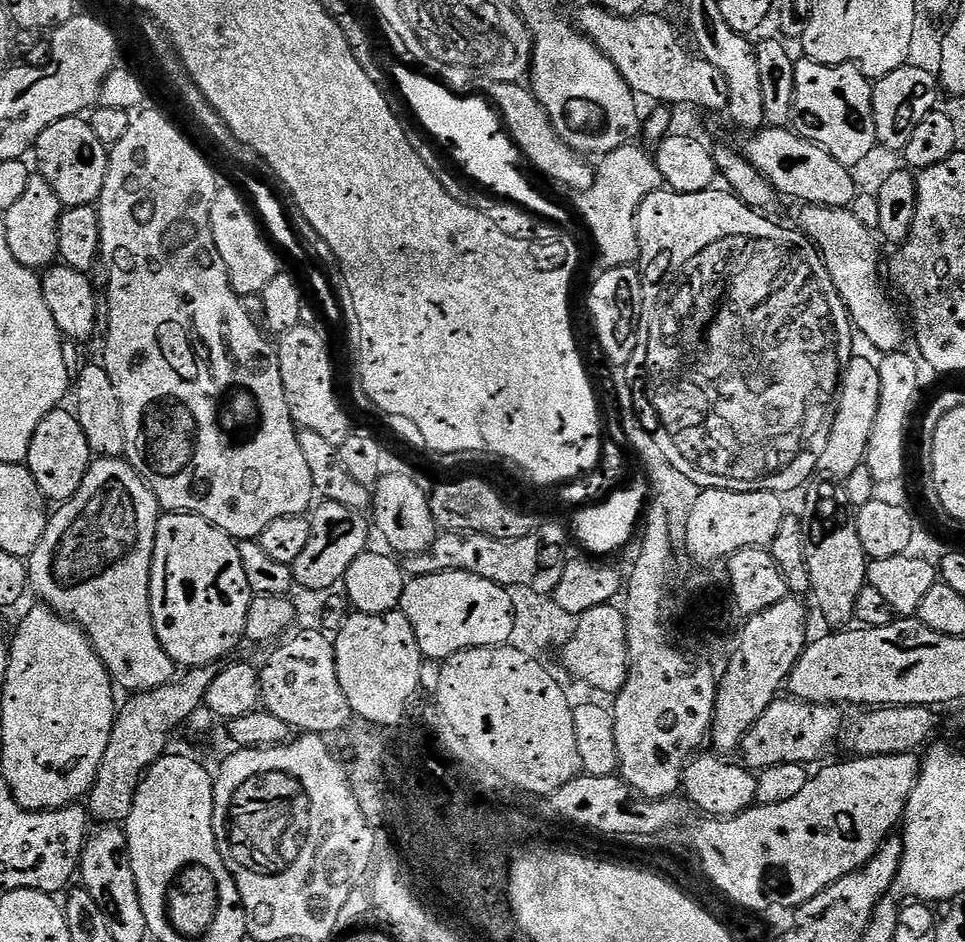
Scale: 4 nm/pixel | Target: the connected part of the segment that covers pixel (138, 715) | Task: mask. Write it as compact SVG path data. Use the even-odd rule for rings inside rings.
M207 664L201 668L193 668L191 670L185 671L183 675L179 678L173 678L169 684L163 684L158 686L154 690L149 692L137 692L135 694L129 695L127 697L128 701L123 701L122 707L119 709L118 715L116 717L116 725L112 727L112 733L110 734L110 742L106 742L106 754L102 754L102 766L98 766L98 778L94 782L91 792L88 793L86 797L86 807L90 813L91 819L93 821L99 822L100 824L115 824L119 825L121 822L127 821L130 810L134 806L134 798L136 797L136 791L138 786L144 781L144 774L150 770L150 766L154 766L154 762L158 762L160 757L165 755L169 751L168 743L172 740L172 731L175 730L179 724L183 725L190 718L190 714L194 710L198 710L204 704L204 695L206 690L210 686L210 682L214 682L214 678L220 672L220 664Z

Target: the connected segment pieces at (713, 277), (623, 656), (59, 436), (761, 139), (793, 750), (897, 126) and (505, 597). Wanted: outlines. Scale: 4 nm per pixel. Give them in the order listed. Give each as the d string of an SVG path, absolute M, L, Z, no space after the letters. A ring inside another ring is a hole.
M661 190L659 192L651 193L645 197L645 199L638 206L638 210L636 212L636 222L638 246L640 247L638 271L640 274L640 281L644 287L644 310L642 313L642 324L646 329L646 340L648 336L648 353L644 356L645 362L648 363L648 396L652 399L652 408L656 411L656 416L660 419L661 426L668 431L668 440L672 443L672 446L670 445L672 462L674 466L683 472L683 474L686 474L691 481L696 482L701 490L705 488L717 488L718 490L730 490L731 492L775 492L777 494L785 494L784 492L792 492L795 488L802 487L801 489L803 489L805 485L813 479L813 477L811 478L812 471L815 473L817 469L819 469L822 453L826 450L826 442L830 442L830 430L834 426L833 416L836 413L836 401L840 399L840 383L844 377L846 366L851 362L854 355L854 349L852 349L852 336L854 337L852 319L848 317L846 306L842 302L842 298L838 294L838 290L834 286L834 282L826 270L824 260L820 256L819 248L817 248L811 240L807 238L799 238L800 240L787 240L787 237L790 234L788 229L783 228L780 224L775 224L772 220L767 220L767 218L764 217L767 215L765 215L763 211L752 208L748 204L744 204L741 200L739 200L739 198L737 198L737 196L733 196L731 191L668 191L669 190ZM688 228L692 228L692 232L696 232L696 240L700 240L700 232L708 232L708 236L704 236L704 240L712 240L712 242L704 244L704 246L702 246L702 250L698 250L698 252L694 252L690 258L686 258L686 260L688 260L688 262L686 262L686 264L688 264L686 268L684 268L684 262L682 262L682 268L678 268L678 262L670 262L670 264L668 264L668 262L664 262L664 260L668 260L668 252L676 252L676 232L680 232L680 236L684 236L684 232L688 232Z
M615 603L586 610L575 621L573 634L562 645L564 668L573 681L588 683L601 694L615 694L622 690L628 677L628 631L623 611Z
M61 406L46 414L46 418L38 422L34 438L30 438L26 463L30 474L34 474L34 482L38 482L38 490L42 490L44 499L49 502L63 502L78 494L78 486L82 486L82 478L86 478L86 470L94 459L79 418L75 411L66 409Z
M765 126L753 131L743 155L764 175L781 197L793 196L793 201L805 204L821 204L827 208L848 208L856 197L858 185L853 173L838 162L822 146L802 138L787 127Z
M777 698L772 701L766 714L750 726L750 730L744 735L744 741L740 743L738 752L742 757L742 763L749 770L763 770L770 766L782 766L783 764L802 764L812 766L819 756L824 756L828 752L828 747L832 743L839 741L842 736L842 729L845 727L845 717L840 717L841 709L831 704L807 704L804 700L795 698Z
M909 62L904 67L886 74L872 86L872 105L874 106L874 126L876 142L881 149L889 148L896 154L903 153L906 142L910 142L910 134L918 127L918 122L926 118L937 107L936 92L938 80L924 68L915 68Z
M438 572L429 576L413 576L405 583L400 599L399 611L403 612L406 622L418 638L420 655L425 661L443 662L454 654L471 648L498 648L509 643L514 634L518 609L512 605L513 594L507 587L487 581L476 574L464 572Z

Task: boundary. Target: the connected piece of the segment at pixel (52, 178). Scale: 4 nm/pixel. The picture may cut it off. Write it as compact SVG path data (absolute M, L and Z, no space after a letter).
M83 115L71 116L42 130L34 149L35 167L50 182L65 209L86 207L99 201L102 186L106 186L109 151L109 145L98 142L98 134L94 134L91 123Z

